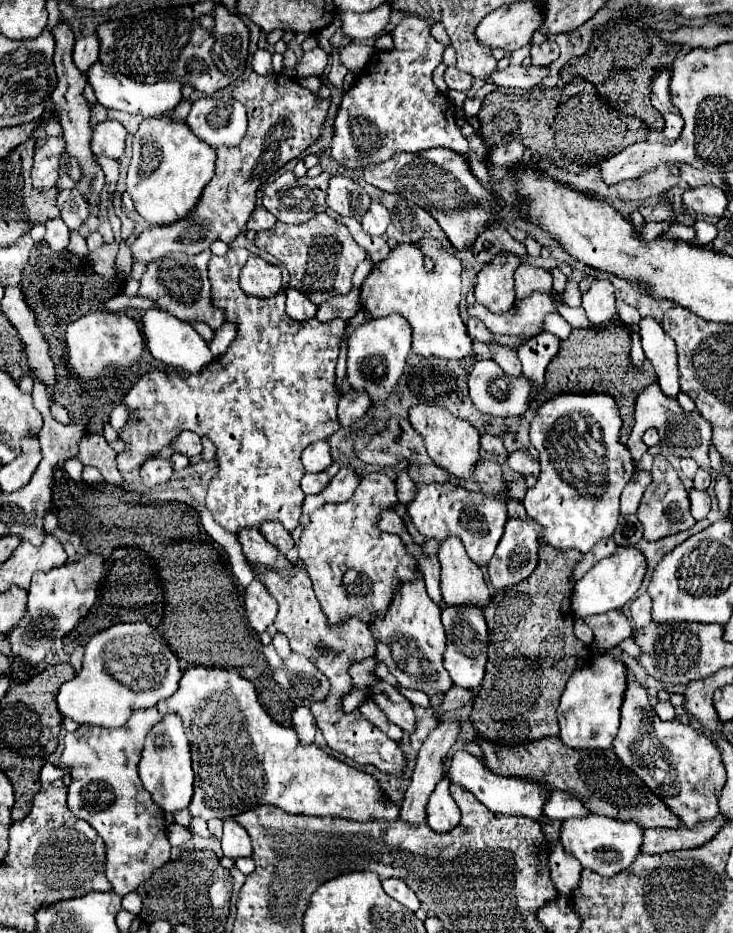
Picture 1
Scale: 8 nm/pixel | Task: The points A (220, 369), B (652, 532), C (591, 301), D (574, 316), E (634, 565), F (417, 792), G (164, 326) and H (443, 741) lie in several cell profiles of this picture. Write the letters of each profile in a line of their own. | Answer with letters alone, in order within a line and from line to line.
A
B
C
D
E
F H
G

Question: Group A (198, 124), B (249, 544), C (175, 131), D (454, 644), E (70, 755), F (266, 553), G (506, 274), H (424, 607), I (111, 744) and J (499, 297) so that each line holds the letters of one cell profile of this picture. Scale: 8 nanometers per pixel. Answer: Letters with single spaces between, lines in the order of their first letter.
A
B F
C
D
E I
G J
H

